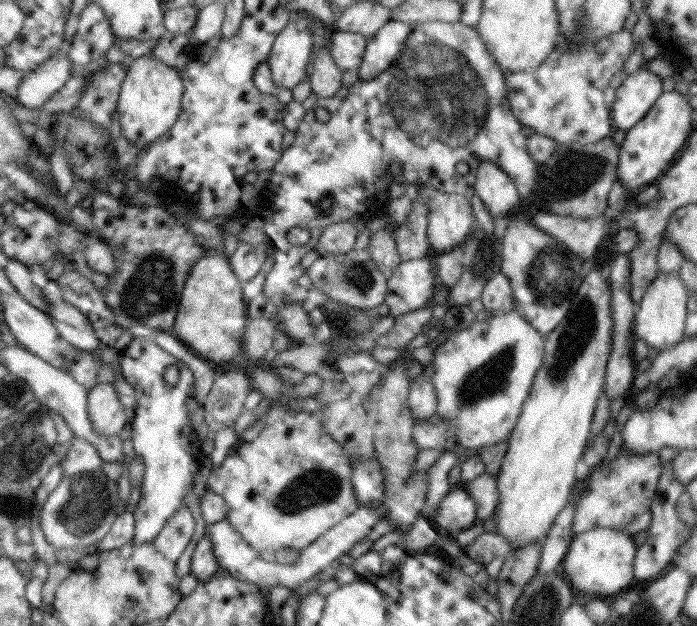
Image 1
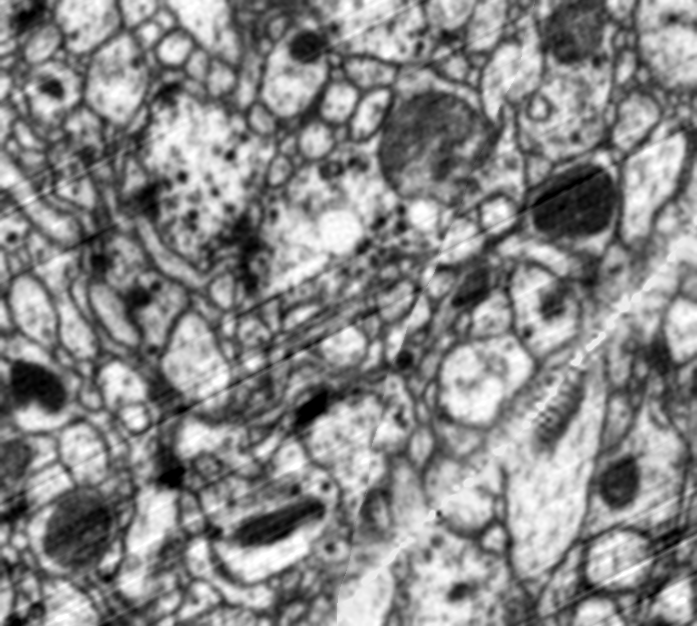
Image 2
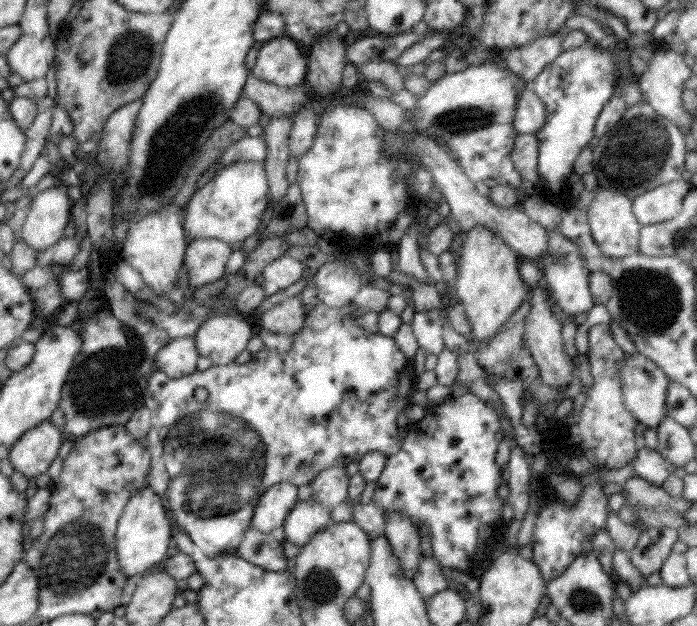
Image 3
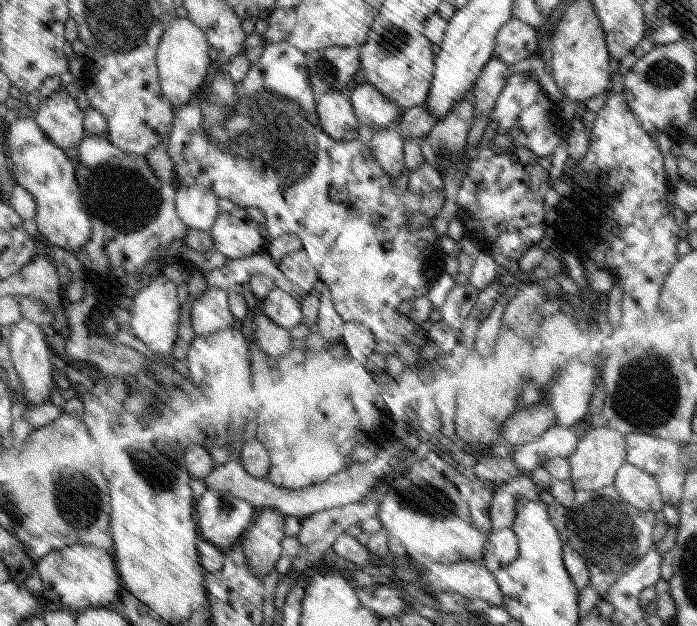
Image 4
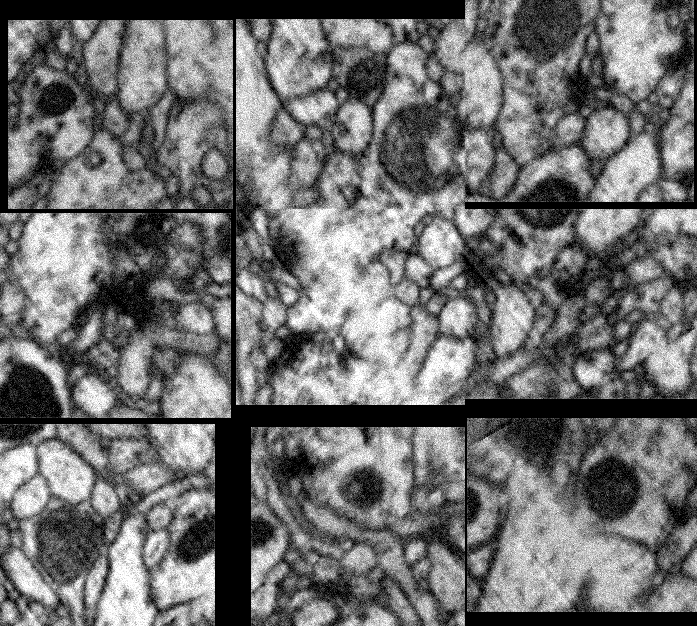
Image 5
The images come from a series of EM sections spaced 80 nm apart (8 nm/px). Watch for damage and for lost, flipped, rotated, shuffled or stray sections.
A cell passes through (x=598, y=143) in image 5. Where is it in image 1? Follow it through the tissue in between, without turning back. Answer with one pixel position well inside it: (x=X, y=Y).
(x=639, y=92)

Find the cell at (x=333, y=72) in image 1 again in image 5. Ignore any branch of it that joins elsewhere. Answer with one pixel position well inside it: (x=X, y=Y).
(x=307, y=160)

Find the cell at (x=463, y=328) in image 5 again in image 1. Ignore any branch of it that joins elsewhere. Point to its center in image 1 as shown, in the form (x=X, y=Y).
(x=498, y=297)

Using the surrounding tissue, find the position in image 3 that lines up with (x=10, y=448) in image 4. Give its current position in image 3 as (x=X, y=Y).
(x=47, y=115)

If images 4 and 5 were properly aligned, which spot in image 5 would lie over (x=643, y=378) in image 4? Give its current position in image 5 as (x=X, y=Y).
(x=29, y=384)

